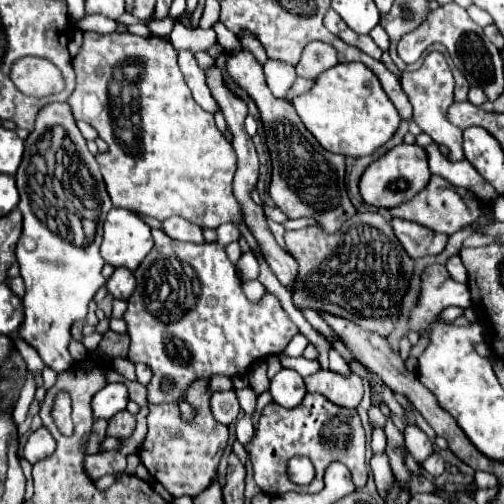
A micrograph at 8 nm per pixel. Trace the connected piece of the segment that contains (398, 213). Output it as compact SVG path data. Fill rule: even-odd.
M431 176L429 184L409 202L395 206L389 210L393 218L403 218L409 222L417 222L421 226L427 226L429 230L441 232L441 234L455 234L457 230L469 226L471 222L475 222L481 214L481 204L479 198L475 198L475 194L471 194L469 190L459 190L455 186L451 186L445 178L439 176Z

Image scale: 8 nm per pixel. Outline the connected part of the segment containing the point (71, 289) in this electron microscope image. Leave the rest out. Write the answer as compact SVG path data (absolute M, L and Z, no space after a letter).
M51 102L39 110L35 128L25 140L23 162L15 178L21 194L17 208L23 214L23 234L15 254L27 286L23 296L25 322L19 328L19 336L59 374L73 366L67 350L71 324L85 318L89 302L99 286L105 284L101 276L105 260L99 254L99 246L101 226L111 210L99 164L87 150L67 102Z

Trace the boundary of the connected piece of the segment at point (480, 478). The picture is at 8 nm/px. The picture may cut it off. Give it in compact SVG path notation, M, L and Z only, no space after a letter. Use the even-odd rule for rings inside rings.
M475 472L475 486L477 488L493 488L497 484L499 482L497 482L497 478L493 474L489 474L489 472Z

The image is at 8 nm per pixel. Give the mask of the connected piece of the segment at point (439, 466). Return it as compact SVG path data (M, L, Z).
M435 452L433 456L427 458L427 462L423 462L423 468L425 468L431 476L439 476L439 474L445 472L445 462L443 462L443 458Z

